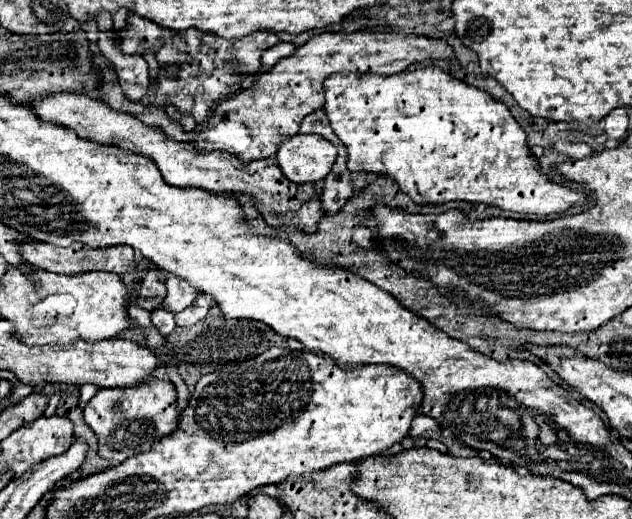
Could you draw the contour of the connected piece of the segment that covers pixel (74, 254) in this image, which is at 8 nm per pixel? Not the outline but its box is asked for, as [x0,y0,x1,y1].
[22,242,136,276]

